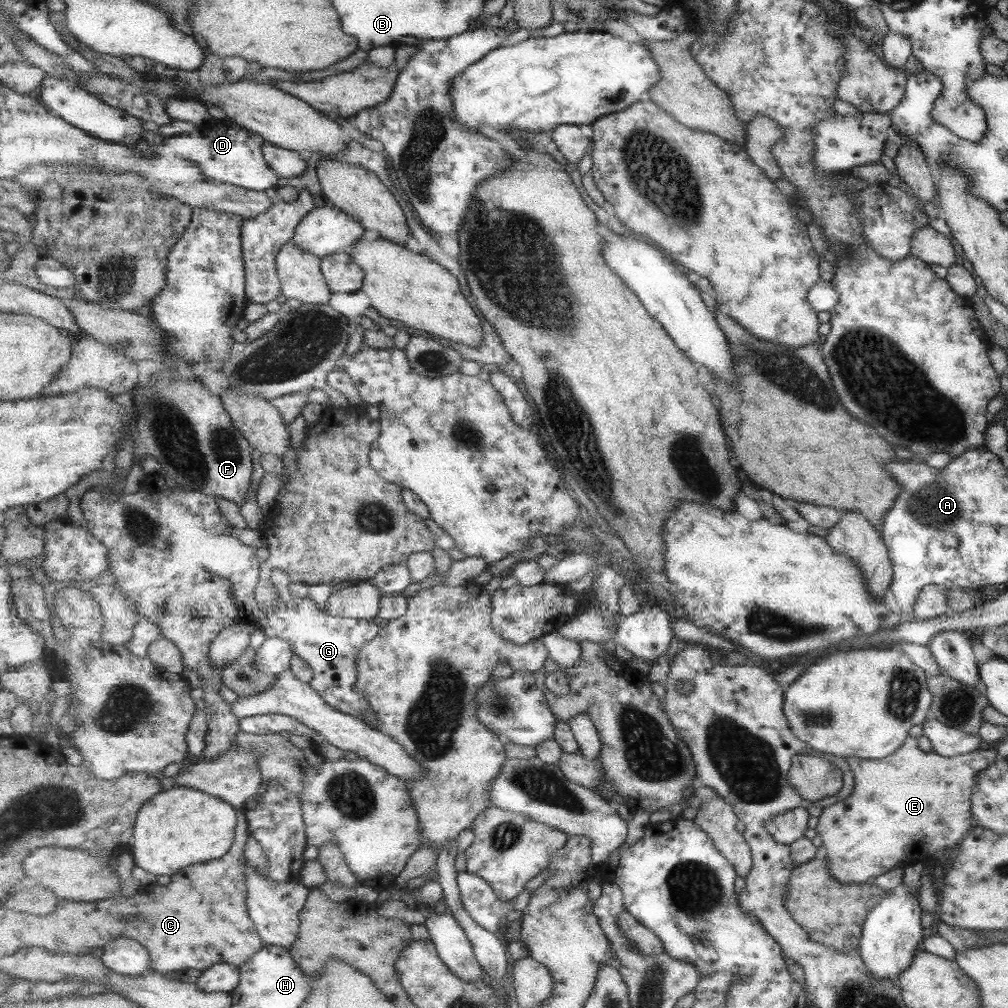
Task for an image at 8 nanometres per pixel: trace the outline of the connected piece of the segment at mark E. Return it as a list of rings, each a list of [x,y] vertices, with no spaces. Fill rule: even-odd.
[[[907,738],[903,742],[901,748],[895,750],[894,753],[889,754],[885,758],[879,760],[867,760],[857,757],[844,758],[849,771],[853,773],[853,788],[851,794],[846,796],[839,802],[830,804],[829,806],[822,805],[822,811],[819,816],[815,819],[813,829],[815,830],[816,836],[821,839],[821,857],[826,861],[829,866],[830,875],[837,881],[843,884],[849,883],[864,883],[866,880],[875,878],[879,874],[883,874],[892,868],[903,865],[903,857],[912,848],[919,846],[923,843],[932,856],[937,857],[941,855],[947,848],[953,847],[953,844],[957,844],[959,840],[965,837],[965,834],[969,832],[971,828],[971,822],[973,822],[972,812],[969,812],[969,796],[973,796],[974,781],[977,780],[978,774],[984,769],[990,766],[997,757],[997,750],[992,747],[981,747],[973,752],[967,754],[960,754],[957,756],[951,756],[947,758],[944,755],[935,754],[932,750],[924,752],[917,747],[917,742],[913,738]]]

